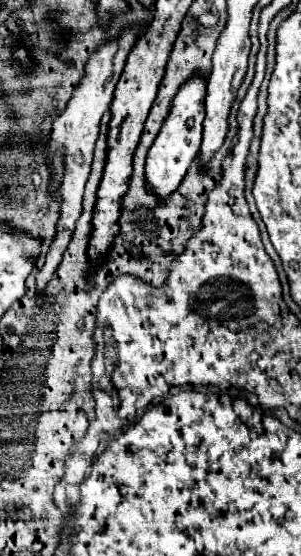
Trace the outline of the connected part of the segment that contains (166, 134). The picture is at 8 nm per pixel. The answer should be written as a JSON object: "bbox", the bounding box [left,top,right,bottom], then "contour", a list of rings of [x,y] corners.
{"bbox":[144,75,206,199],"contour":[[[196,75],[190,81],[186,81],[186,85],[182,85],[182,89],[178,91],[178,97],[174,97],[170,117],[164,121],[158,137],[154,139],[148,151],[144,181],[146,181],[146,189],[154,193],[158,199],[166,199],[170,193],[174,193],[180,187],[188,167],[198,155],[198,145],[202,143],[202,117],[204,117],[202,97],[206,97],[206,81],[202,81],[202,77]]]}

